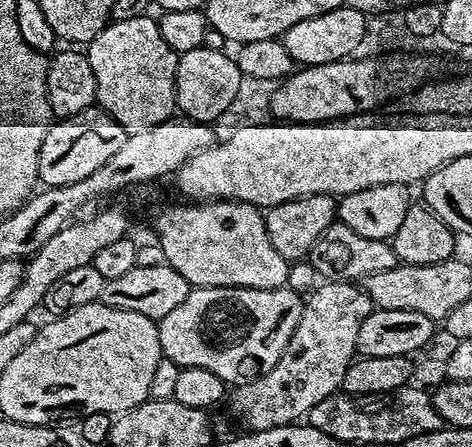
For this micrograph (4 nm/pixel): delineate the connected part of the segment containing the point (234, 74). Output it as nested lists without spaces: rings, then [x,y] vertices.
[[[205,47],[180,52],[178,58],[175,75],[176,109],[188,120],[214,125],[215,120],[221,119],[223,115],[226,117],[231,111],[233,98],[237,98],[237,90],[241,90],[241,70],[227,52]]]

